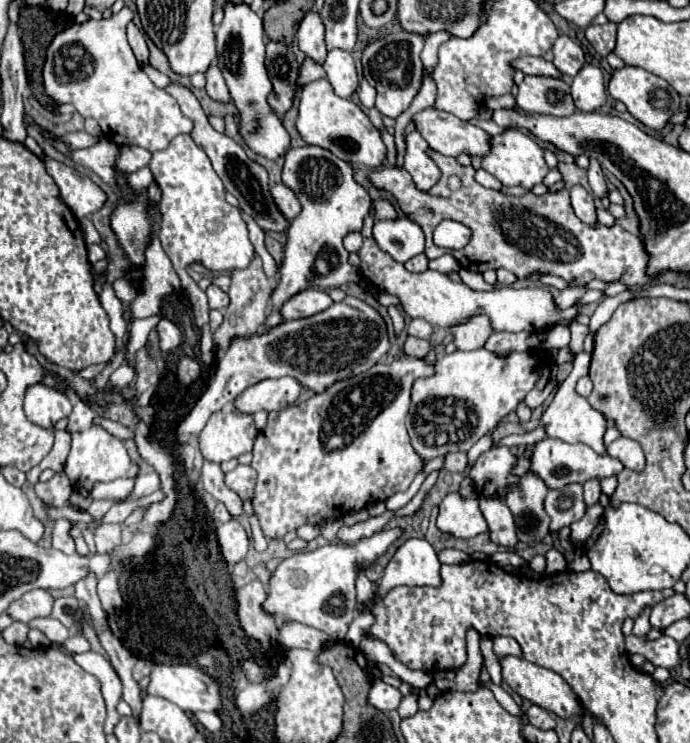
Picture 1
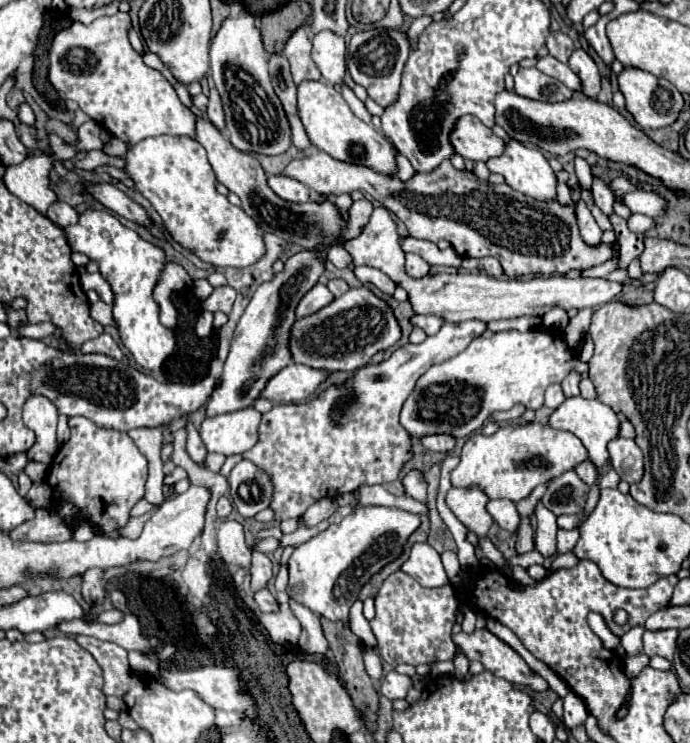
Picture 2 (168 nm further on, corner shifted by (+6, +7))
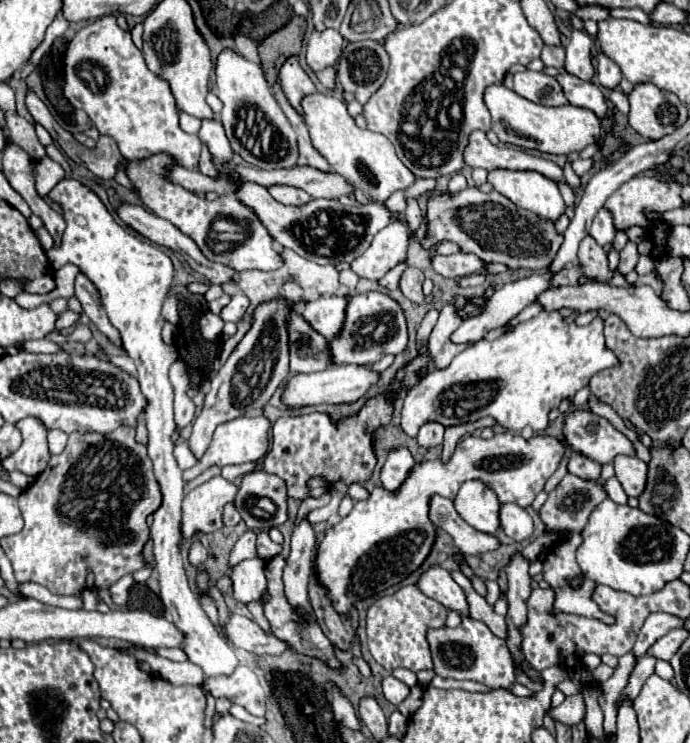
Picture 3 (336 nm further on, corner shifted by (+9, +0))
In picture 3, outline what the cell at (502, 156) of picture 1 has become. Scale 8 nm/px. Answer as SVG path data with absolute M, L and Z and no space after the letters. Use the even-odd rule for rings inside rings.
M492 170L488 182L508 196L516 206L536 212L538 216L556 222L564 214L566 204L558 186L534 170Z

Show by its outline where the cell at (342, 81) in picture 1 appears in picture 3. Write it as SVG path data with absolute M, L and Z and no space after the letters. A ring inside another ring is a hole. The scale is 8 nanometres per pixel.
M328 28L324 32L314 32L308 38L306 46L306 62L314 72L332 68L344 50L344 38L340 32Z

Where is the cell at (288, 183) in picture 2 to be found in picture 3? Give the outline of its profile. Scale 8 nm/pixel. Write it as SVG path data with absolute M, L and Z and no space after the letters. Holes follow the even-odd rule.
M270 186L268 192L270 192L270 196L272 196L274 200L278 200L280 204L300 206L300 204L306 204L306 202L312 200L304 190L294 188L294 186Z

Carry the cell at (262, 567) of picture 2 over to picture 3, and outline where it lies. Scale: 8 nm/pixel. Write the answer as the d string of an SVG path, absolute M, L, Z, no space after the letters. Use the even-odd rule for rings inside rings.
M264 592L262 594L262 598L260 600L256 600L256 602L250 602L248 604L248 610L250 610L250 614L252 614L252 618L266 630L266 632L270 632L270 626L268 626L268 620L264 618L264 614L262 614L262 606L264 606L264 602L268 602L270 600L270 594L268 592Z

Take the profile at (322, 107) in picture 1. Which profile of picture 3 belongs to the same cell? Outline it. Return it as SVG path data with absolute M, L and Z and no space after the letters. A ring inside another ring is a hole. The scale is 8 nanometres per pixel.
M308 94L302 98L302 116L308 126L312 146L330 162L330 166L360 188L372 202L384 202L394 192L414 184L414 174L400 162L392 142L376 132L362 130L346 110L346 102L332 94Z

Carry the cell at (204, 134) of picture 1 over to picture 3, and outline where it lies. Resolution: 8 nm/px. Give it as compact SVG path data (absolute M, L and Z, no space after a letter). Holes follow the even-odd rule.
M230 162L220 164L218 170L236 186L234 196L260 218L260 222L266 226L274 242L278 242L284 248L294 250L298 256L312 260L316 264L338 264L338 262L350 262L358 258L370 246L374 234L382 230L394 214L404 212L408 196L418 198L434 190L434 180L428 178L428 180L418 180L408 190L396 192L394 196L388 198L384 206L374 204L374 202L364 204L364 206L344 206L338 200L324 200L324 198L310 200L304 206L284 206L284 204L278 204L264 186L254 184L254 182L244 182L240 174L234 170L234 166L230 166Z

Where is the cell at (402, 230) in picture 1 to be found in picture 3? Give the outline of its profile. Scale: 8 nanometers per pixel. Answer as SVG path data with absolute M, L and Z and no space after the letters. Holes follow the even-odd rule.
M462 252L452 256L434 254L430 256L430 262L432 262L432 268L444 278L464 278L474 272L482 272L482 266L484 266L484 262L478 256L462 254Z

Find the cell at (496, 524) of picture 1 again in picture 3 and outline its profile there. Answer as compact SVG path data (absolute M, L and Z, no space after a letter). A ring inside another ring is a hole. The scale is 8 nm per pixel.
M502 504L500 506L500 526L504 528L506 536L510 536L516 542L530 538L532 530L534 530L530 514L516 504Z

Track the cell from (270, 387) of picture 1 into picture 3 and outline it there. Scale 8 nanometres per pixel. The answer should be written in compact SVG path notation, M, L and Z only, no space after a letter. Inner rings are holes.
M332 366L314 374L292 374L282 390L282 402L290 408L312 404L340 404L354 402L366 394L366 390L378 380L378 374L368 366Z

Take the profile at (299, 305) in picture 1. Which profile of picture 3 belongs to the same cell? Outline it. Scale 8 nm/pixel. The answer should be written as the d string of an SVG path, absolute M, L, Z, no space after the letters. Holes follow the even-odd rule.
M320 296L318 300L306 302L300 308L302 318L324 338L334 338L338 328L342 328L342 316L346 308L346 298L340 296Z

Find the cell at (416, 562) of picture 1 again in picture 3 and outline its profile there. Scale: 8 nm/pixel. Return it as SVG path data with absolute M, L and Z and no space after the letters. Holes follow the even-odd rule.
M430 566L418 578L416 586L422 594L438 600L448 610L454 610L460 616L468 614L468 604L466 604L466 596L462 592L462 588L458 588L458 584L450 578L448 570L444 570L442 566Z

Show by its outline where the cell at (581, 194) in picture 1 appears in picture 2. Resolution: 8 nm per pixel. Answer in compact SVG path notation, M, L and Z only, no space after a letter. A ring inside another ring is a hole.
M579 201L577 207L575 207L575 211L577 211L579 233L581 233L583 241L585 241L587 245L601 245L601 235L603 235L603 231L601 231L599 225L595 223L595 219L593 219L591 211L587 209L587 205L585 205L583 201Z

